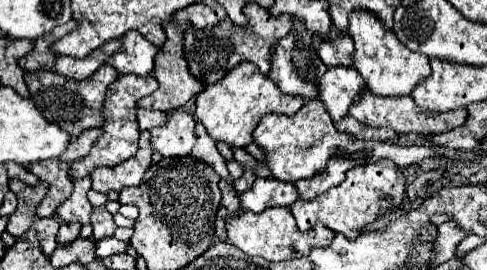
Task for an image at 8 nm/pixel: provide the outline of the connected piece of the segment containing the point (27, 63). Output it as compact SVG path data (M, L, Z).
M70 21L70 23L64 23L64 25L60 25L60 27L56 27L54 29L54 33L50 33L50 35L44 35L42 39L36 39L34 41L34 49L24 57L24 59L20 59L18 63L20 63L20 67L24 69L24 71L38 71L38 69L54 69L54 53L50 51L50 47L52 47L52 43L56 43L62 35L66 35L66 33L70 33L74 27L78 25L78 21Z

